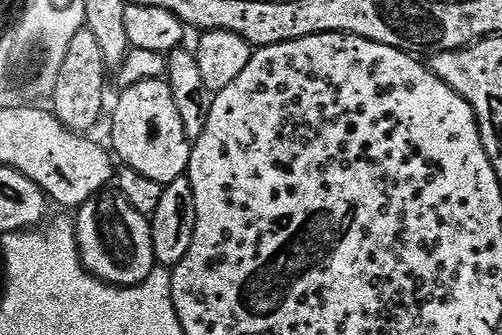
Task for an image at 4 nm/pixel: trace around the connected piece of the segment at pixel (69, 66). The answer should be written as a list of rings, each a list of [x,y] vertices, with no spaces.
[[[87,28],[80,30],[74,40],[66,48],[66,60],[62,60],[62,68],[56,77],[54,88],[50,92],[51,109],[56,118],[66,129],[74,130],[78,134],[87,135],[100,122],[100,117],[105,117],[104,89],[108,86],[110,68],[102,56],[102,48]]]

